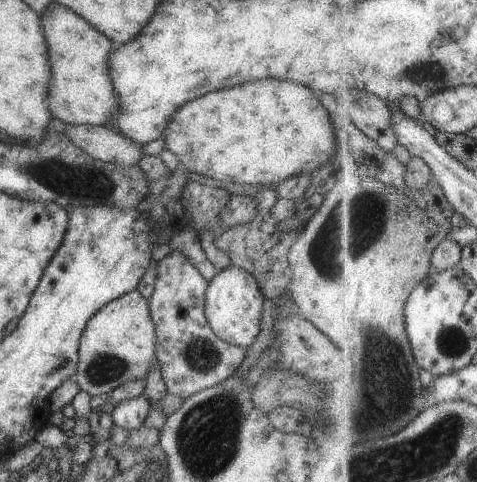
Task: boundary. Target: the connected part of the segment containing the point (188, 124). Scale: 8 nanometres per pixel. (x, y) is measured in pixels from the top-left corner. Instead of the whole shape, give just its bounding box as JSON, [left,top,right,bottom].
[162,78,336,187]

